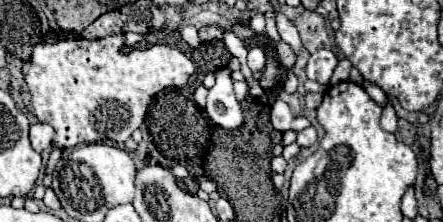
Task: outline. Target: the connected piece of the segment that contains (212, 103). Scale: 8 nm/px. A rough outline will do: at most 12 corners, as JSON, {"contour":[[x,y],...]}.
{"contour":[[216,71],[208,91],[206,113],[224,129],[244,121],[234,95],[232,71]]}

